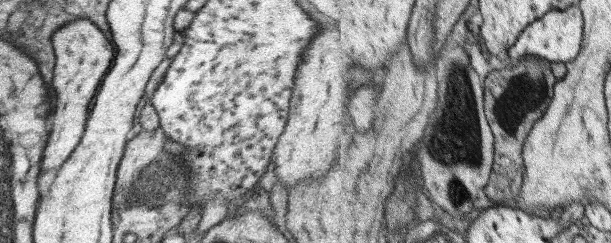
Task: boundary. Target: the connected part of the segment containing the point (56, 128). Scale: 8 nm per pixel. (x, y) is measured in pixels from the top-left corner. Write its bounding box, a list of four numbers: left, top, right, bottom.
[40,17,115,173]

